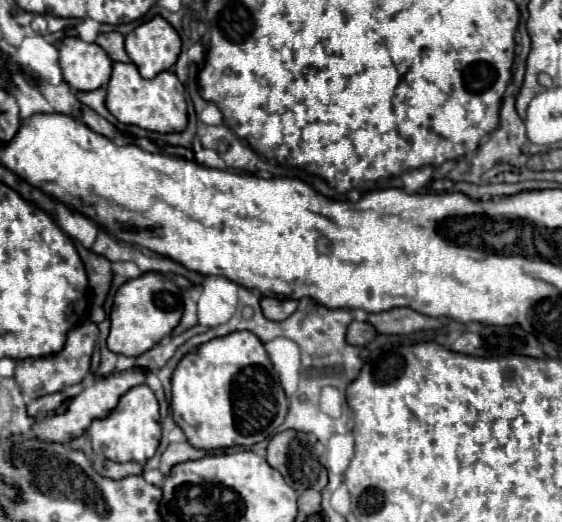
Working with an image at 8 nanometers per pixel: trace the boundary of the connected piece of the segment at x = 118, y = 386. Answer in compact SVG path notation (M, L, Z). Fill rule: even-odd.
M127 370L127 372L121 372L117 376L107 376L107 378L101 378L99 382L95 382L93 386L85 388L81 394L77 394L67 412L61 414L61 416L49 416L49 418L43 418L41 422L37 422L33 426L37 438L41 440L53 440L53 442L65 442L69 438L75 438L75 436L81 436L81 432L85 428L89 428L89 424L95 420L95 418L103 418L109 414L109 410L113 410L117 406L117 400L121 398L121 394L125 394L129 388L137 386L137 384L143 384L145 382L145 372L143 370Z

